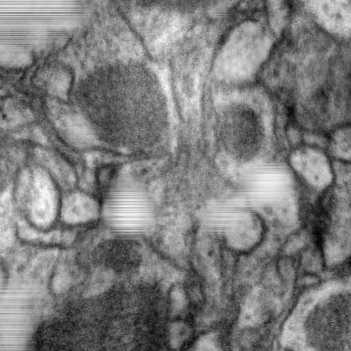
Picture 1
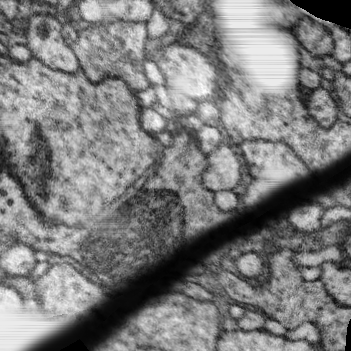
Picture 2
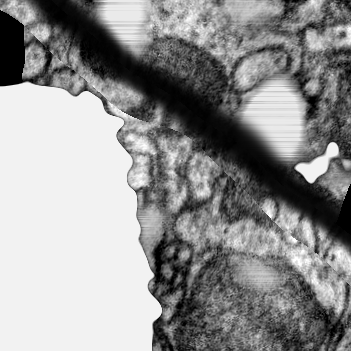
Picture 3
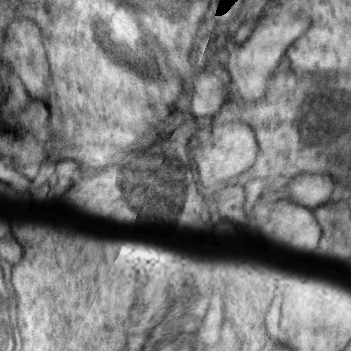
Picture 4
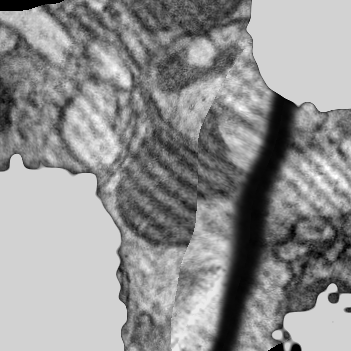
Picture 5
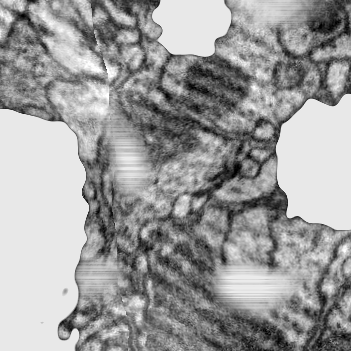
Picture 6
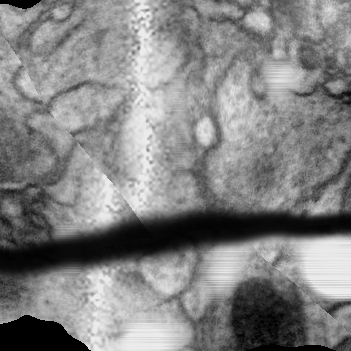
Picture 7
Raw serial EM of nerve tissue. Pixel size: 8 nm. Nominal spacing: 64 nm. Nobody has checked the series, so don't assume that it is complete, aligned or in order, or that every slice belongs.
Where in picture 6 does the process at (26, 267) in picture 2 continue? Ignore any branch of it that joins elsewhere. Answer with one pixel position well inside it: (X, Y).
(125, 35)

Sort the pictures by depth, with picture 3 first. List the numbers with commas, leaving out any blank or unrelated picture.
3, 1, 6, 7, 2, 4, 5

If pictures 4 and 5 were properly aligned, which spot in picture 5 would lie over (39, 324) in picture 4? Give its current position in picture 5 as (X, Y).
(258, 310)

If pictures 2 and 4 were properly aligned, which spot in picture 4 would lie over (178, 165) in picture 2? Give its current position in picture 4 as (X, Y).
(98, 193)

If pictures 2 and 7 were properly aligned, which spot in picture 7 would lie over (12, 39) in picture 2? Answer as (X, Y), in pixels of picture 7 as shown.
(339, 78)

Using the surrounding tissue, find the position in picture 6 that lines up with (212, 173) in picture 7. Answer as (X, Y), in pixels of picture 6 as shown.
(239, 126)

